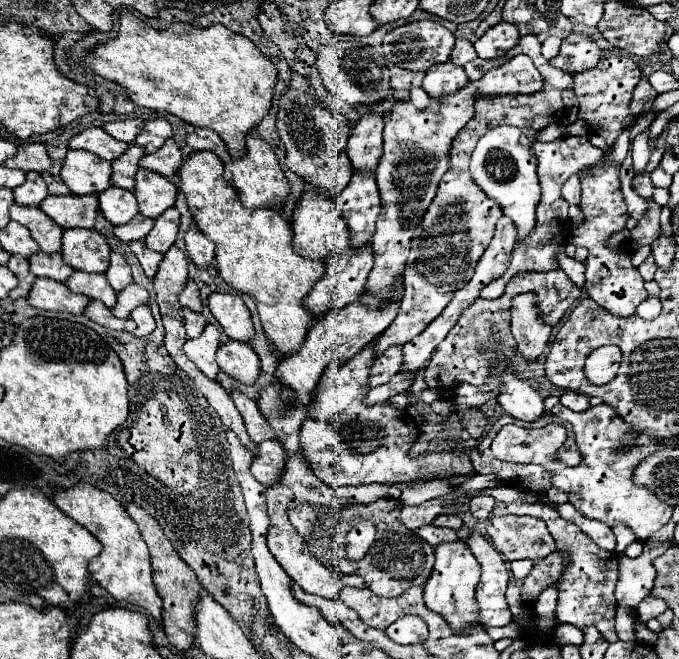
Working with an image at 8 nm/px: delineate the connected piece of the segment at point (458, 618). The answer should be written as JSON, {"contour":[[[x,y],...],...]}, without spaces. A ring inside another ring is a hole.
{"contour":[[[444,542],[434,548],[436,564],[434,570],[424,584],[424,602],[426,606],[440,614],[454,632],[464,632],[468,626],[482,626],[480,614],[476,612],[476,598],[474,590],[480,580],[480,564],[476,562],[474,554],[468,550],[466,542]]]}

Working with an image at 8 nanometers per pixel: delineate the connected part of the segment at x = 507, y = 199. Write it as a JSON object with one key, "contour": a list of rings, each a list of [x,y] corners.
{"contour":[[[498,126],[490,130],[486,136],[480,138],[472,160],[470,160],[470,172],[474,182],[492,198],[496,200],[504,214],[514,220],[518,228],[518,238],[524,240],[536,224],[536,204],[540,200],[540,184],[536,176],[536,158],[532,152],[532,146],[520,146],[520,136],[528,136],[530,140],[538,136],[536,130],[526,128],[514,128],[514,126]]]}

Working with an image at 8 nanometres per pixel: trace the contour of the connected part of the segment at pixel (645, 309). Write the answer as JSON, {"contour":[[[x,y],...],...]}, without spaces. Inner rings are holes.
{"contour":[[[648,296],[644,302],[638,304],[636,314],[638,314],[640,318],[644,318],[644,320],[652,320],[652,318],[656,318],[656,316],[660,314],[660,300]]]}

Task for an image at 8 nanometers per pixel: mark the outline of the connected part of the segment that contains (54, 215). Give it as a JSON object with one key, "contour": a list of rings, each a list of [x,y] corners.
{"contour":[[[48,196],[40,208],[64,230],[68,228],[94,228],[98,196]]]}

